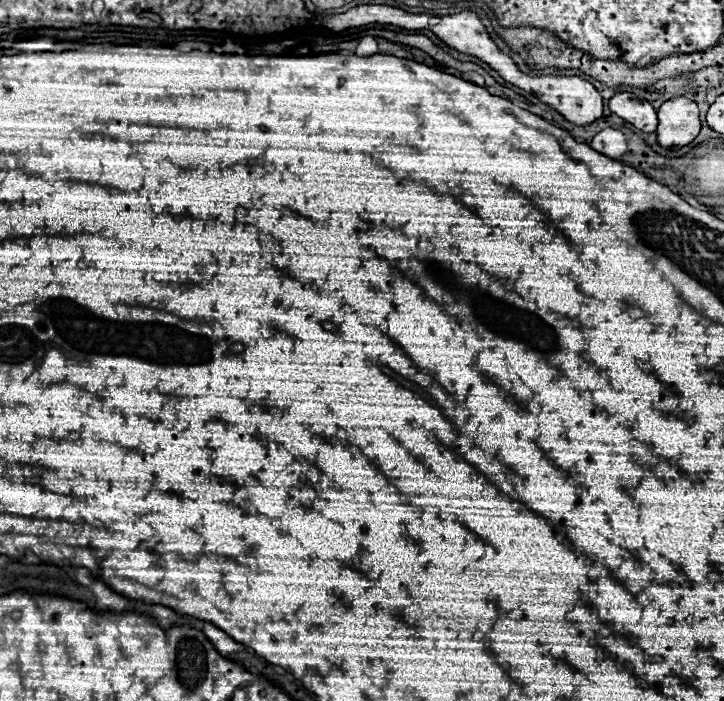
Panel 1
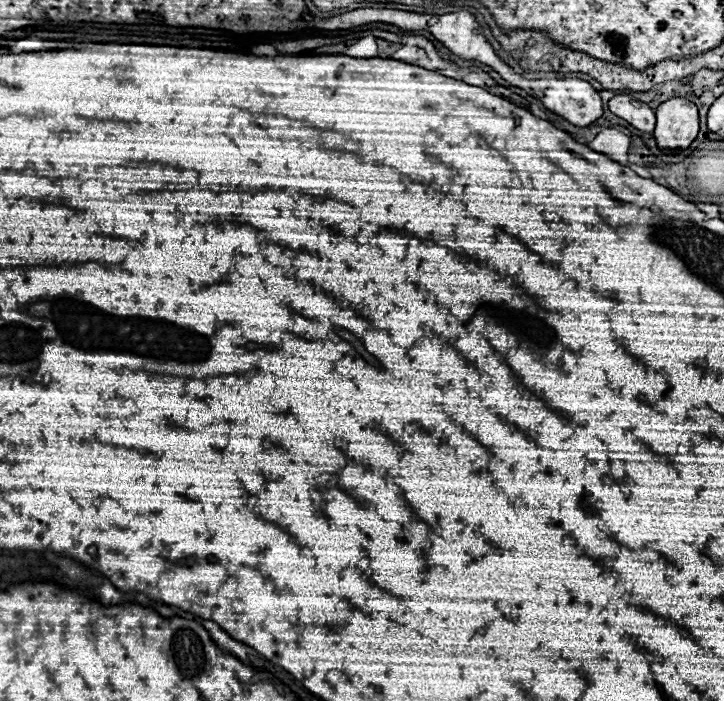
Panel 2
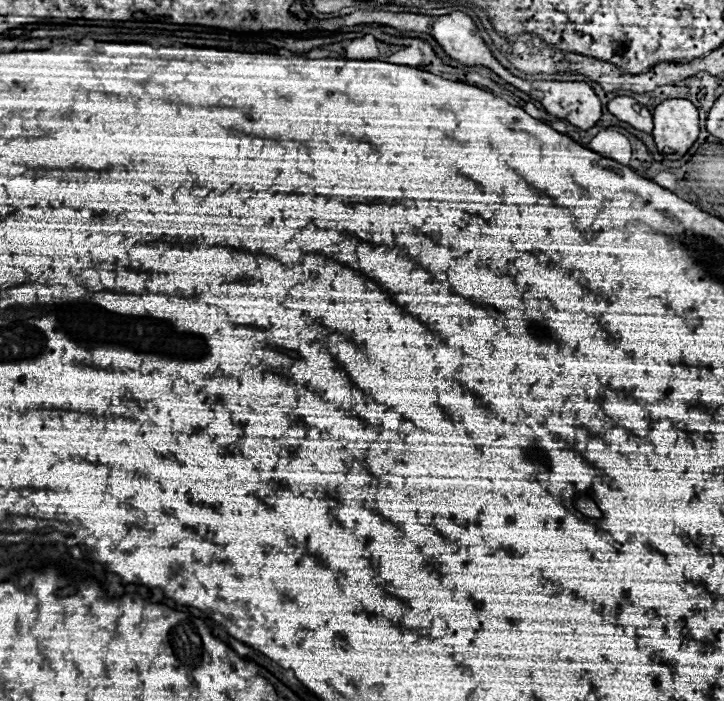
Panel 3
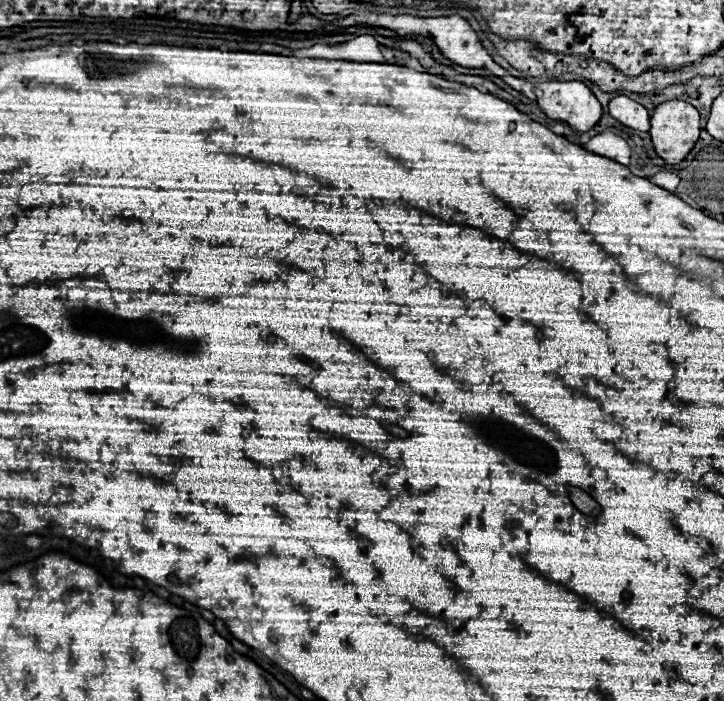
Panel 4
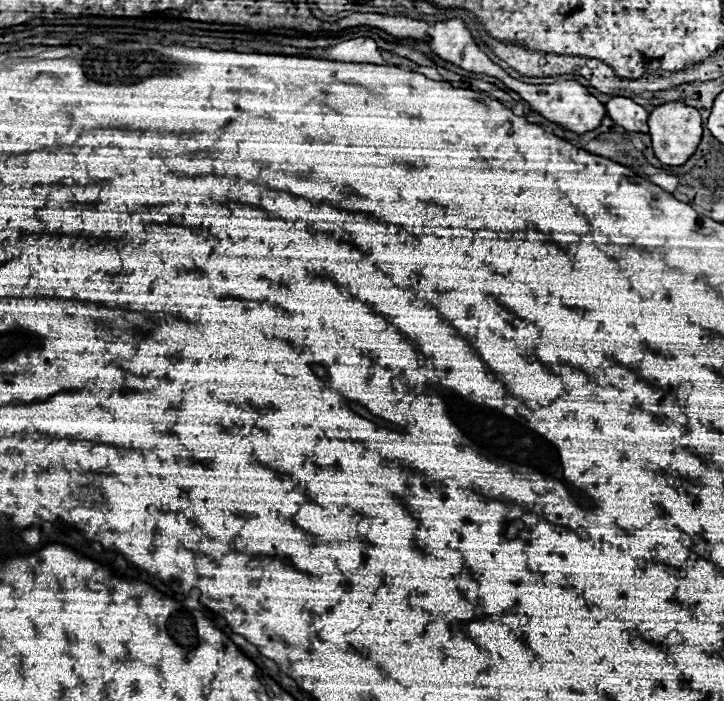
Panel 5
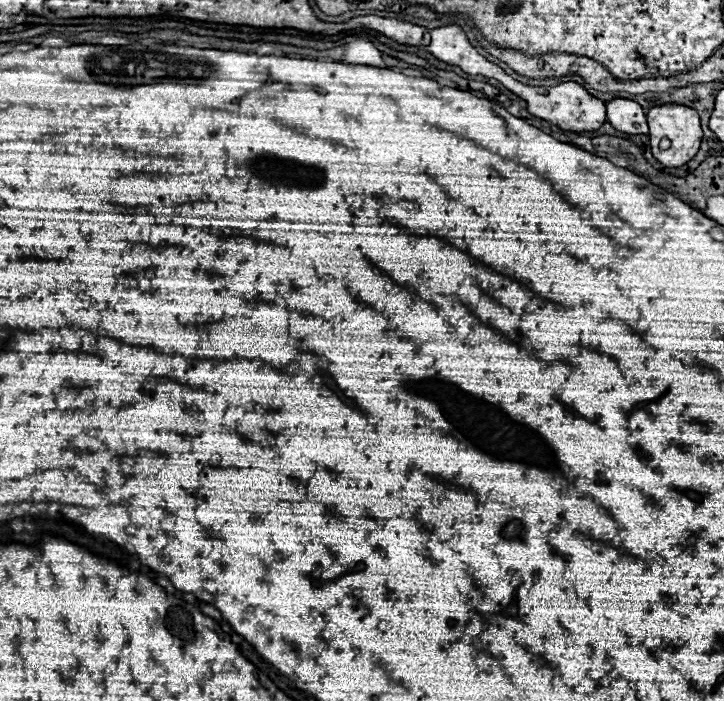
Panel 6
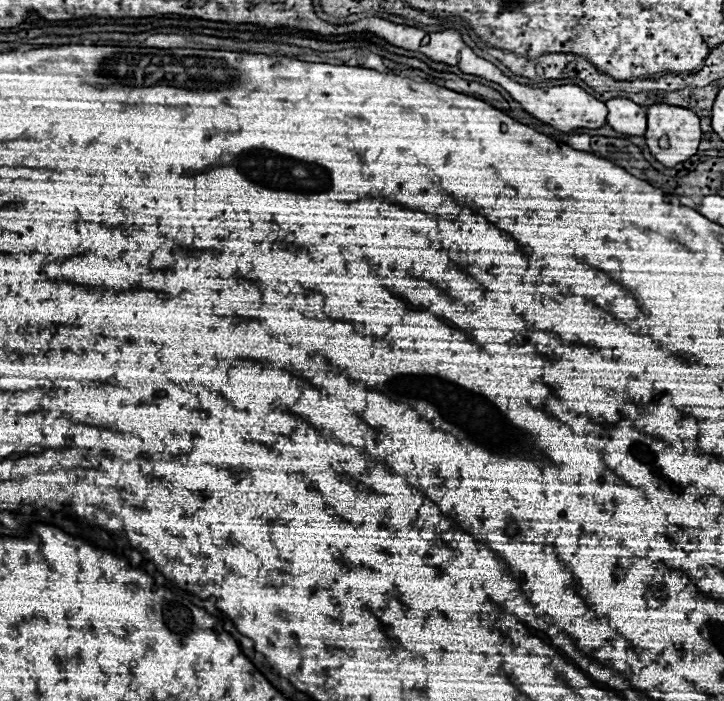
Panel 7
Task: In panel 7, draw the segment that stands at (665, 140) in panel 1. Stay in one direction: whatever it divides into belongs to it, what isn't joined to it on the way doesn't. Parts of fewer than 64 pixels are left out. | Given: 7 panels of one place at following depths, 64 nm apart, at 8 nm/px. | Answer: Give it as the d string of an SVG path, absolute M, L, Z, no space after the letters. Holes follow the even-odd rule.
M654 104L654 106L648 108L646 144L648 144L650 152L656 156L656 160L660 160L666 168L674 168L676 164L682 164L682 162L690 160L698 152L700 138L702 138L700 120L698 120L698 116L692 110L680 108L680 106L670 106L670 104ZM662 136L668 136L668 140L670 140L670 148L666 148L666 150L662 150L658 146L658 140Z

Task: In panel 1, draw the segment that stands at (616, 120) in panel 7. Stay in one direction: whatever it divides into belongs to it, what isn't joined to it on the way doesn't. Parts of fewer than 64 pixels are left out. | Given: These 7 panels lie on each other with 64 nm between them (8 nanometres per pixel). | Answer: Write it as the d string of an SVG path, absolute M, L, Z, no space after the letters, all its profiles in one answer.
M618 92L610 98L608 102L610 110L620 116L622 120L630 122L632 126L636 126L638 130L646 130L646 132L654 132L658 126L658 118L656 118L656 110L652 108L650 102L646 100L638 100L634 94L630 92Z

